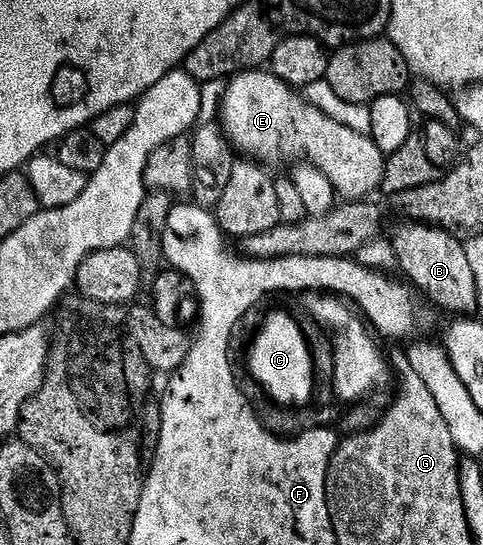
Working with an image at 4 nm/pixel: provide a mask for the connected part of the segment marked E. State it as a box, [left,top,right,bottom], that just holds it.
[218,71,385,202]

